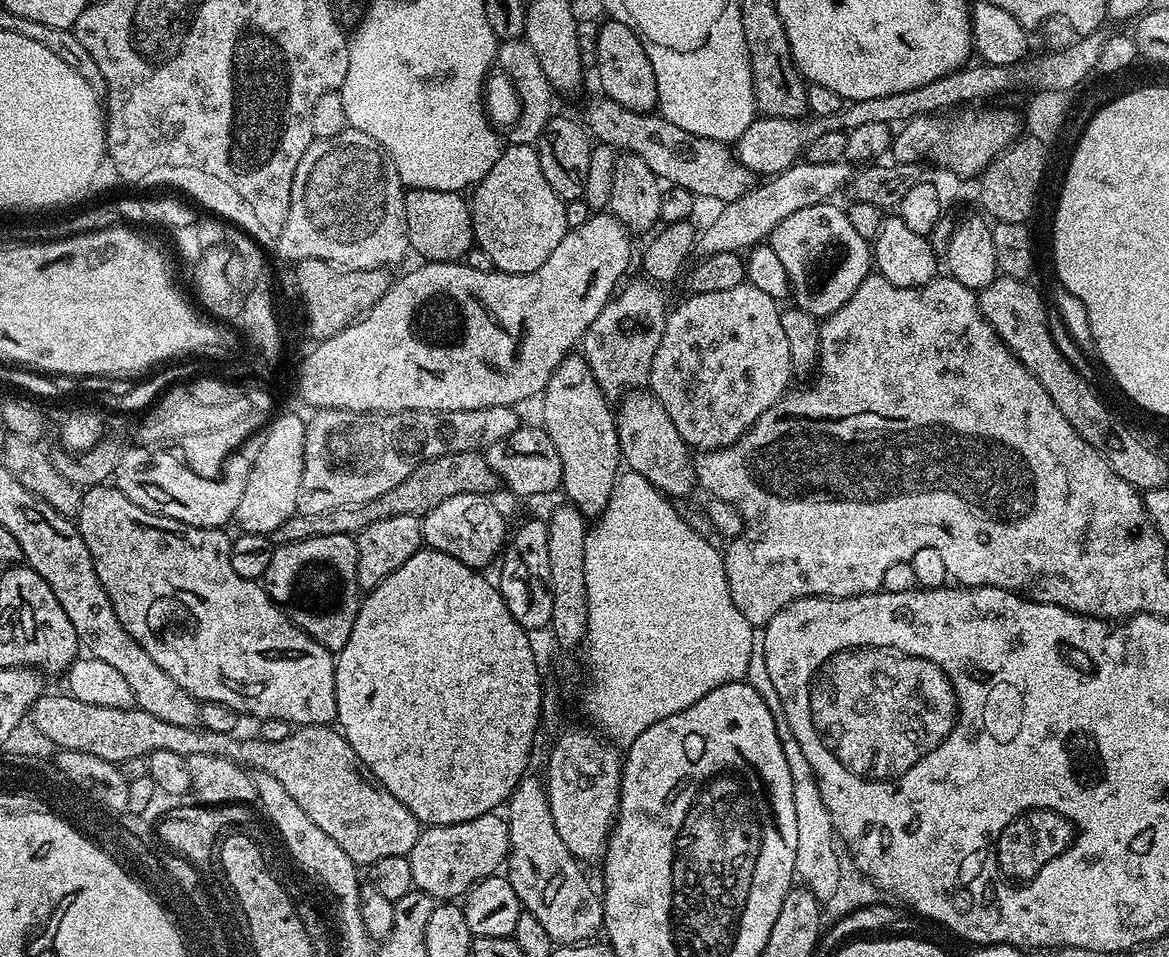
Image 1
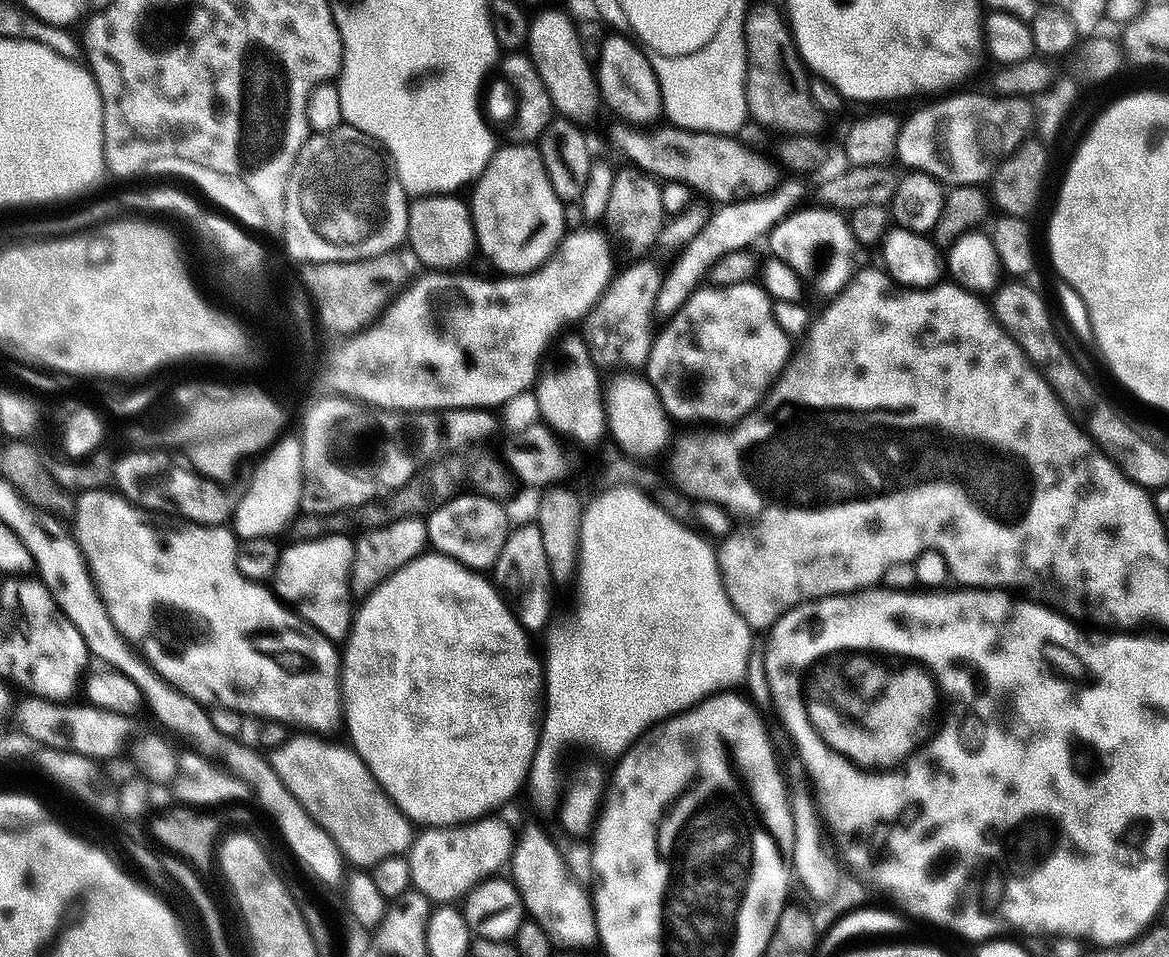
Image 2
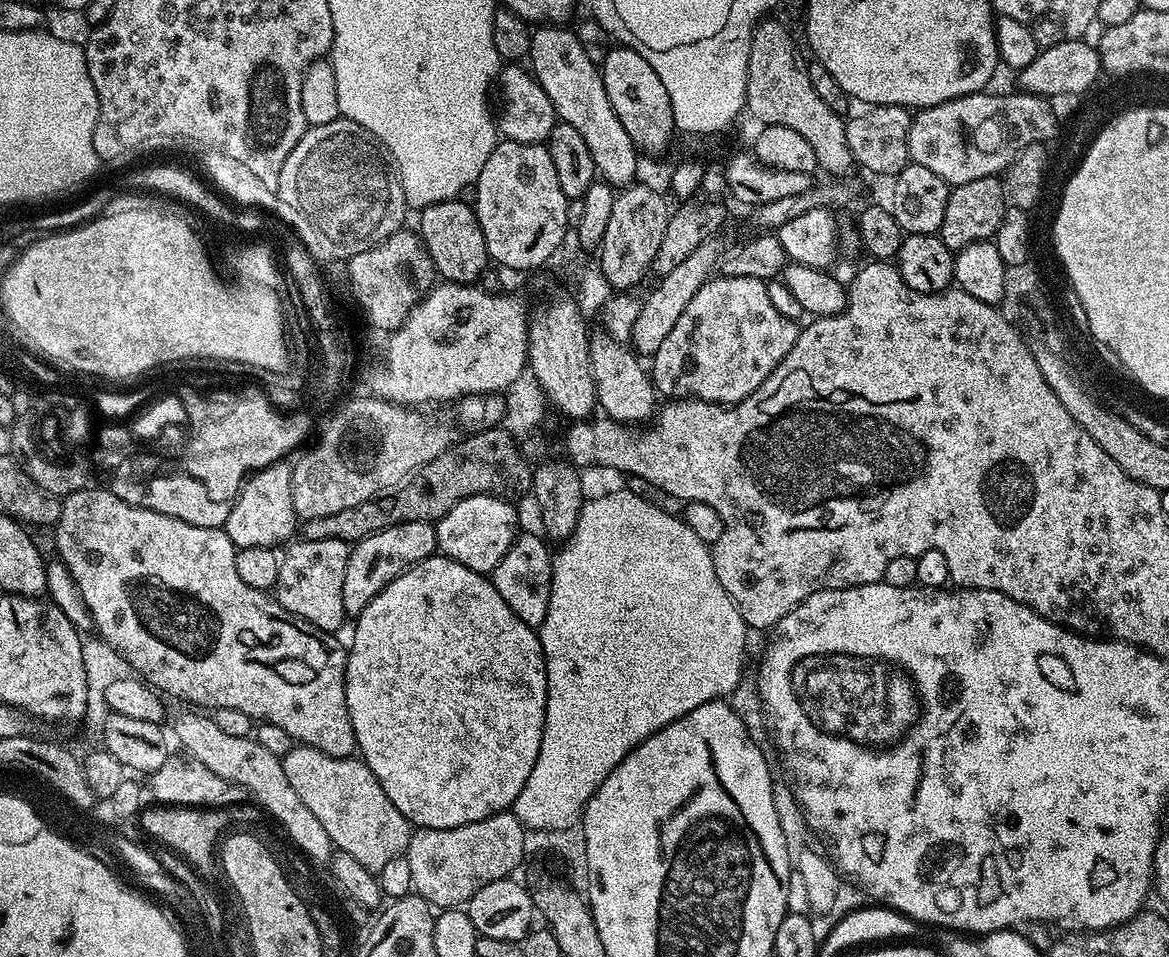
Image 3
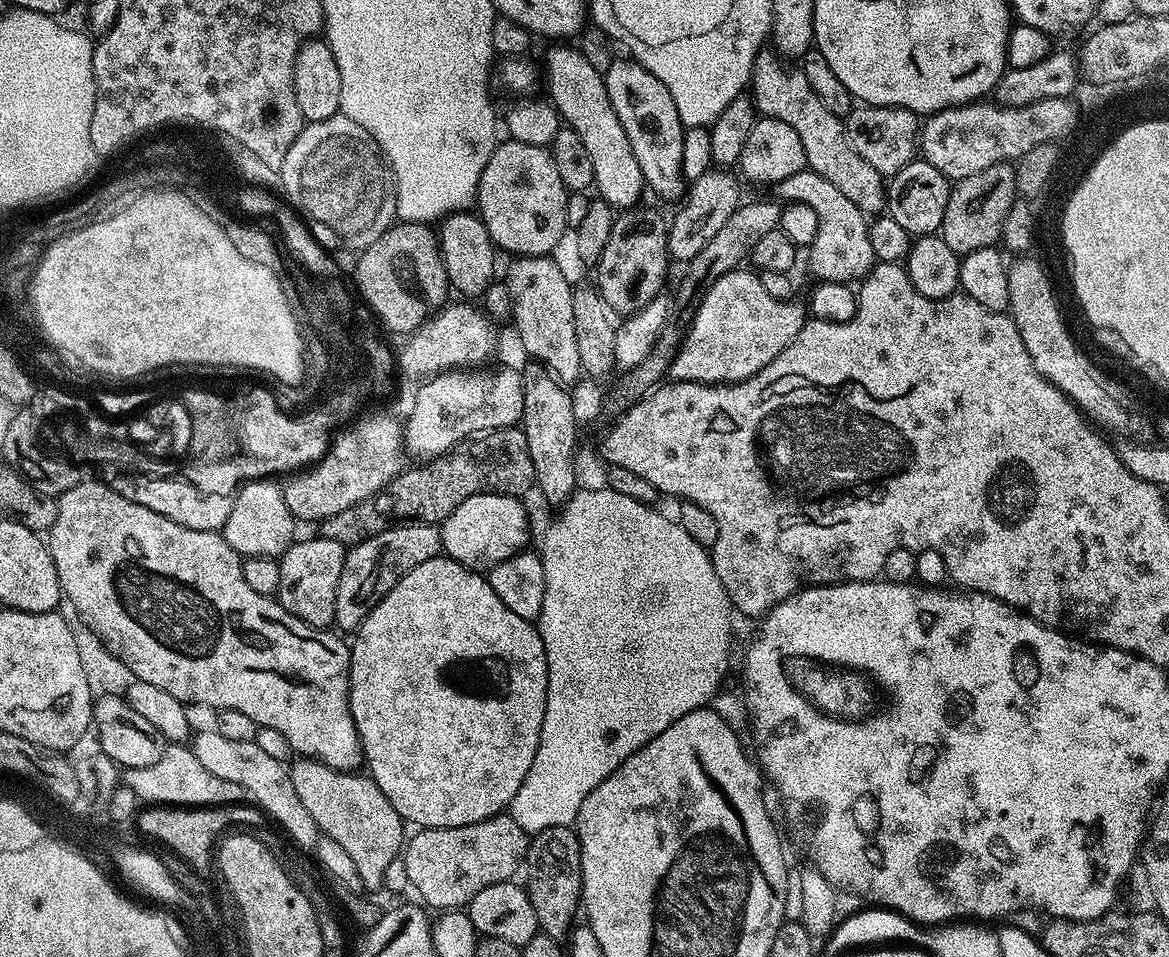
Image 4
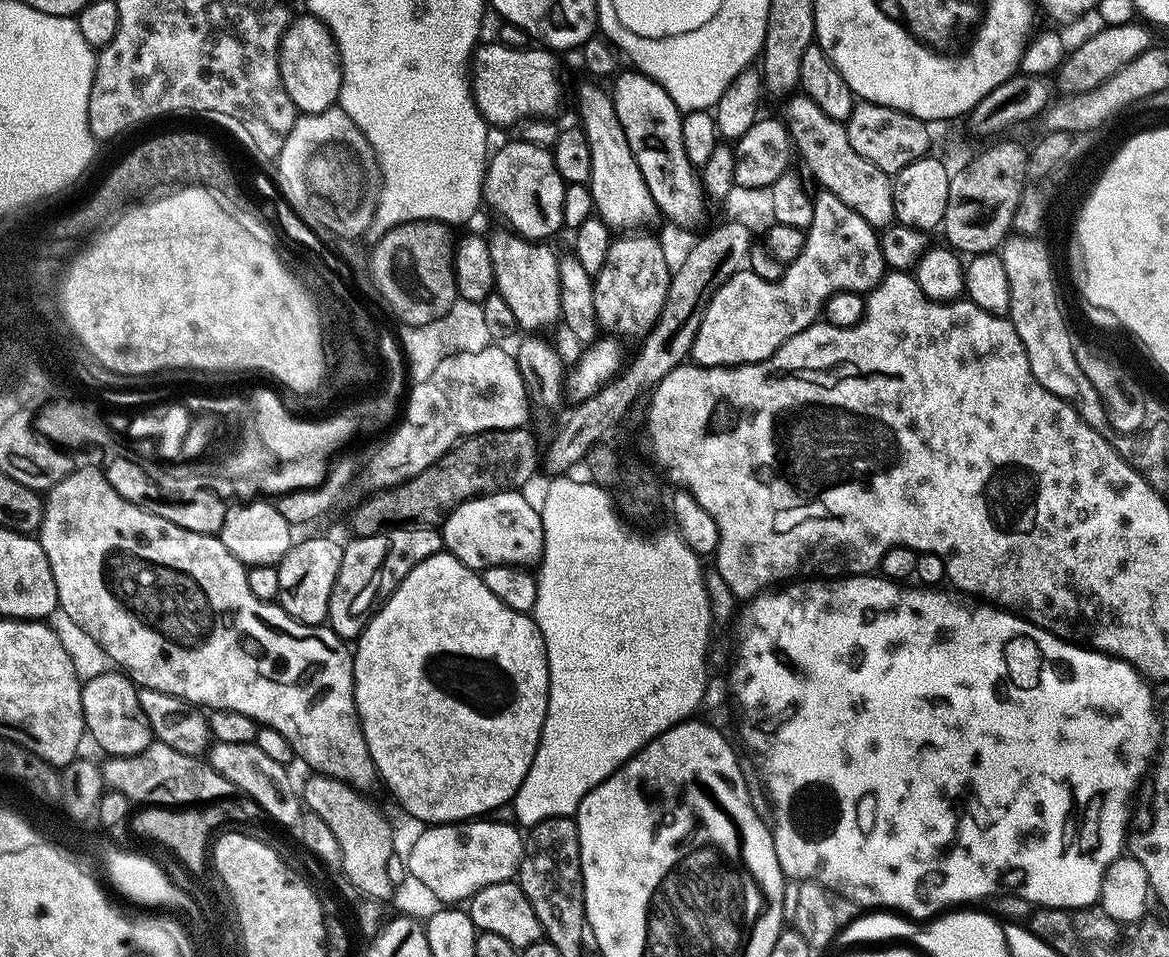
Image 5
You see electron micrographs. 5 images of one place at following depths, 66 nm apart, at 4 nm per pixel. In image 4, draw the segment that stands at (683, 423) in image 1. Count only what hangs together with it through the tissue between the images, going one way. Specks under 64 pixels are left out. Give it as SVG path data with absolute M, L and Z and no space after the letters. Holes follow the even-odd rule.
M733 270L715 277L708 293L699 297L700 305L692 325L683 333L680 347L672 355L667 375L673 381L695 384L738 384L770 366L804 328L806 308L795 299L779 300L762 286L755 271Z

